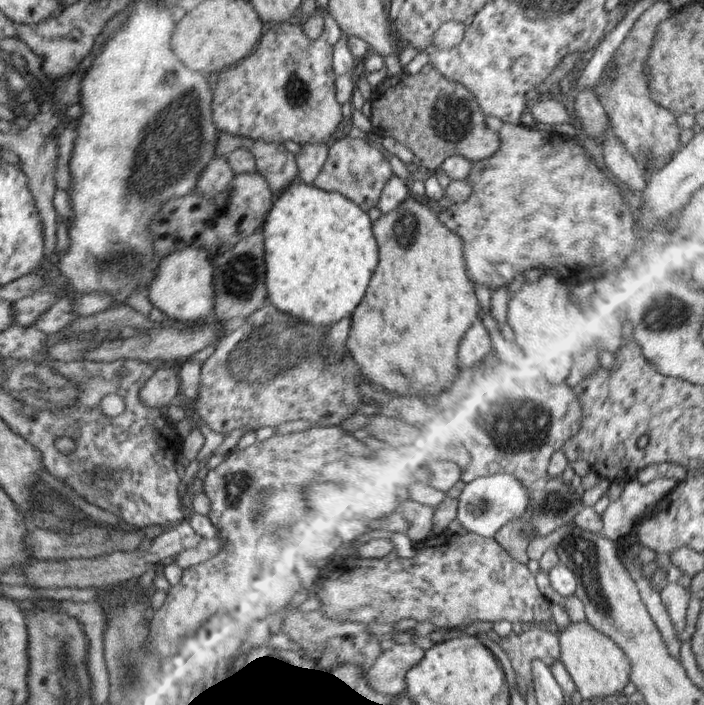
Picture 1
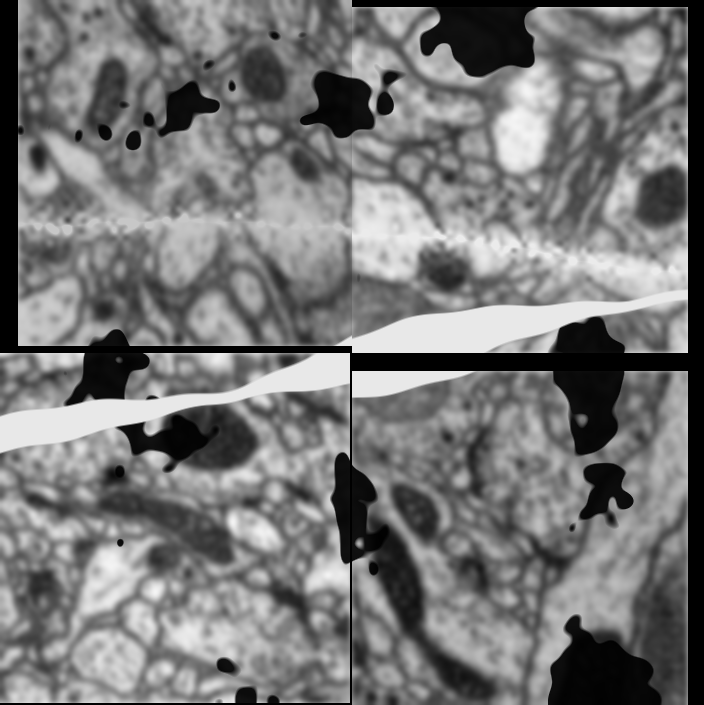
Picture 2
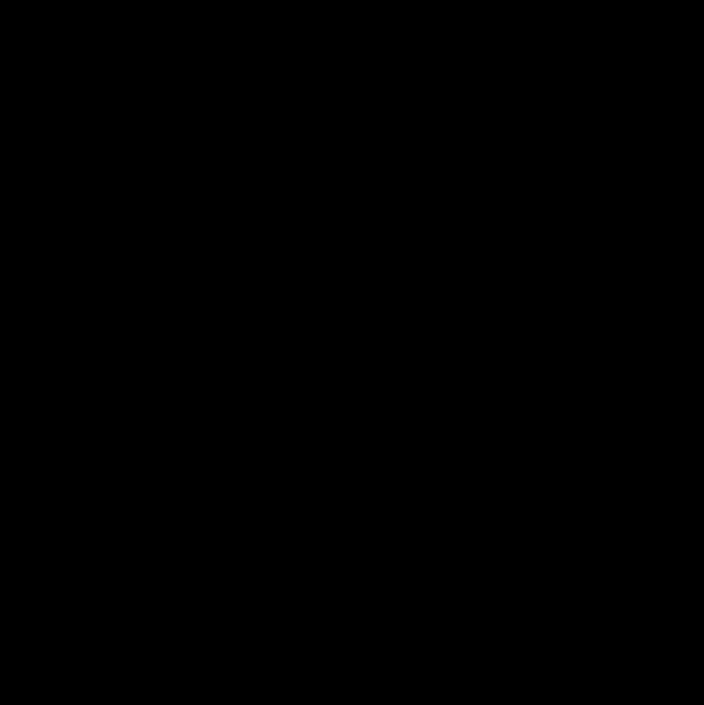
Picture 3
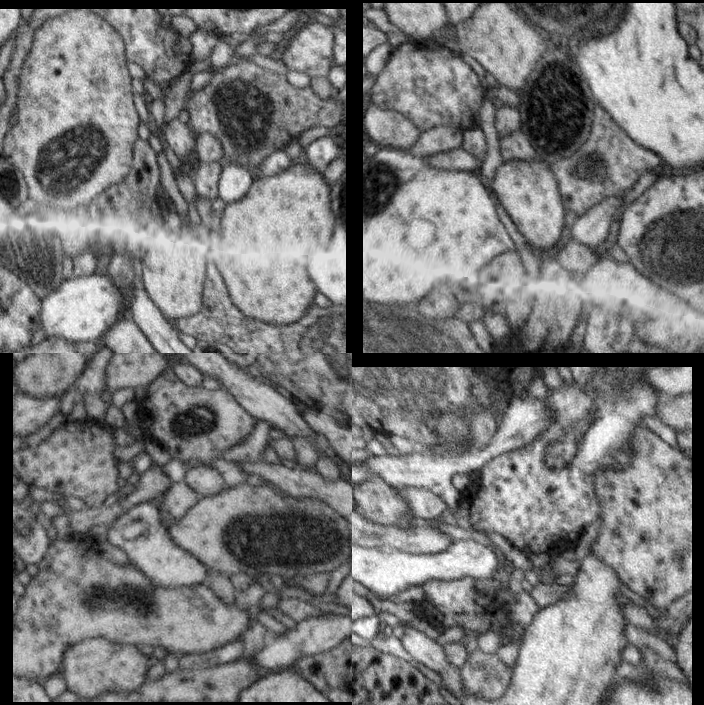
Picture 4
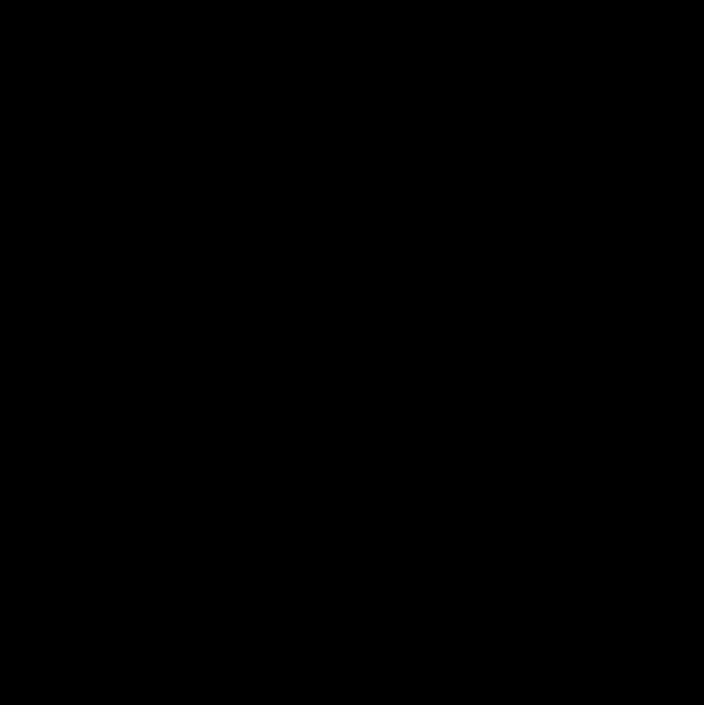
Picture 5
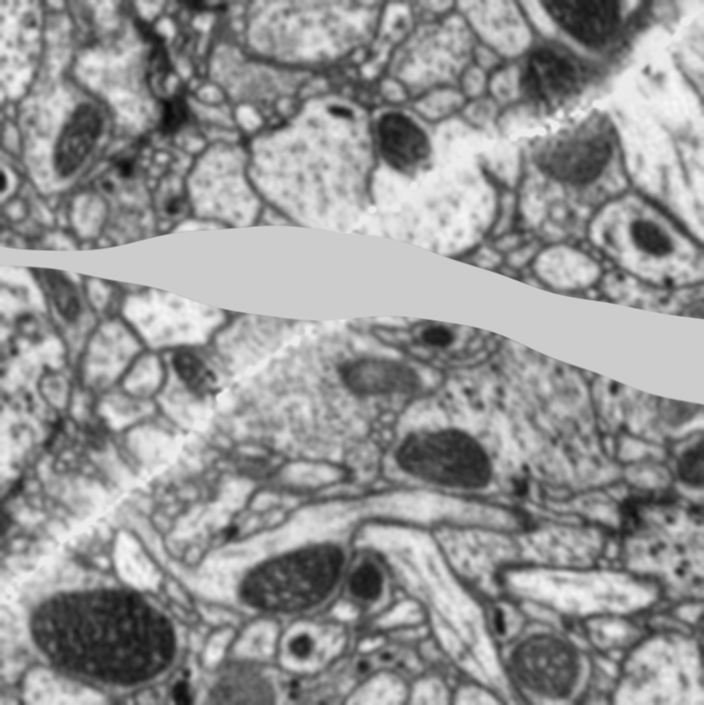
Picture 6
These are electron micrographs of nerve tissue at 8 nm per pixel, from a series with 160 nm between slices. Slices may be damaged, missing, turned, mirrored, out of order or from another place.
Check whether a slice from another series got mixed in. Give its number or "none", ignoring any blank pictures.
none

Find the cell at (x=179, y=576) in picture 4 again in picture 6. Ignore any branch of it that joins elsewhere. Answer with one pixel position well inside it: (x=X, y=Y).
(x=133, y=567)

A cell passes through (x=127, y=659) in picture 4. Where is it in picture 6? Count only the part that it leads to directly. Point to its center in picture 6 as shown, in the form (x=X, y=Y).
(x=50, y=700)

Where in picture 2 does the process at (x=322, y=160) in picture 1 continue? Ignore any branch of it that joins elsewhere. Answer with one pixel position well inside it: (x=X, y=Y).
(x=372, y=148)

